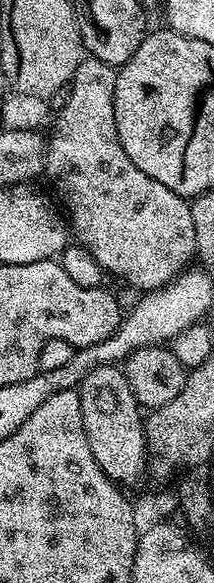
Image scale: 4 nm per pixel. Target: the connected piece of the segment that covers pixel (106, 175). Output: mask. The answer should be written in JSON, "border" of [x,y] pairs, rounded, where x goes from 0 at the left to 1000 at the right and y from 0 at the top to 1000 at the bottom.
{"border":[[[393,96],[379,110],[360,110],[360,123],[322,142],[332,163],[271,190],[257,225],[229,230],[210,305],[238,310],[243,322],[294,345],[290,358],[322,376],[346,413],[369,413],[425,434],[430,446],[472,461],[636,491],[650,501],[701,501],[790,489],[897,455],[916,441],[893,346],[771,322],[771,316],[734,316],[734,309],[678,302],[678,295],[603,274],[537,211],[542,125],[542,115],[421,96]]]}

